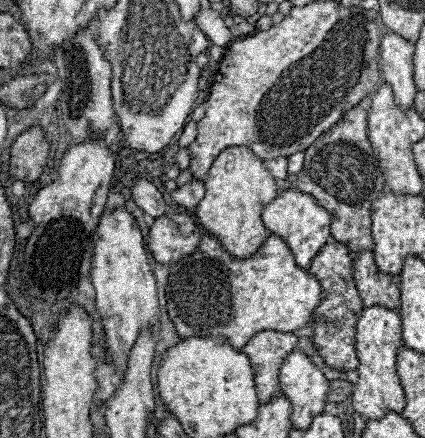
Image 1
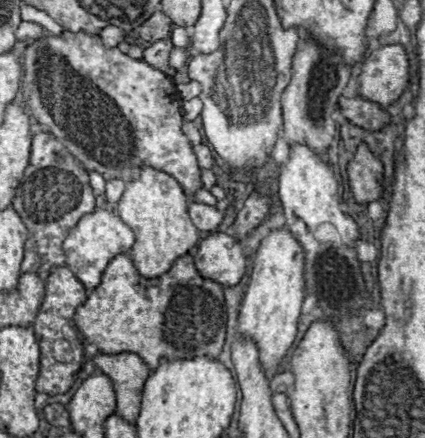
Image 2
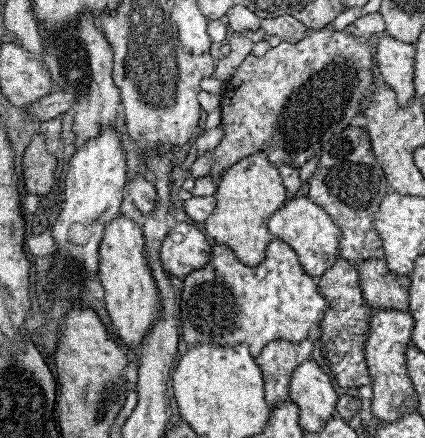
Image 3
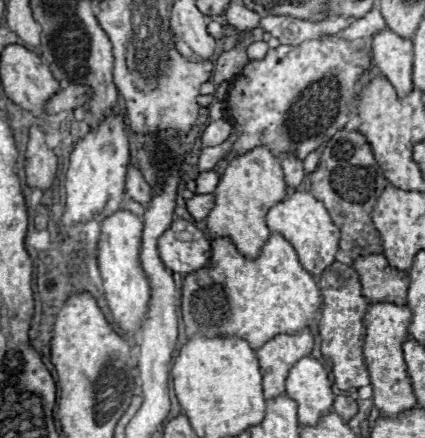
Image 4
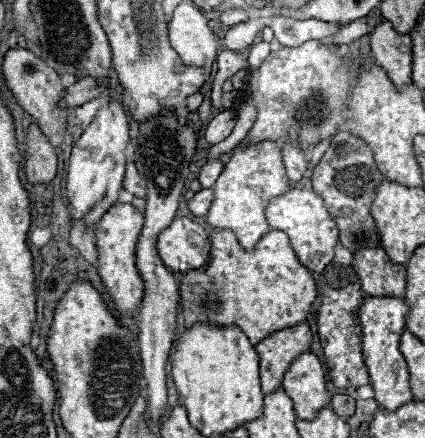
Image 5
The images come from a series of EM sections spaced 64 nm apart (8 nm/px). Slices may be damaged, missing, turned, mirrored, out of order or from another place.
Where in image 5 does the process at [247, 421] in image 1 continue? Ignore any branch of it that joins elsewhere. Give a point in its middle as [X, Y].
[215, 368]

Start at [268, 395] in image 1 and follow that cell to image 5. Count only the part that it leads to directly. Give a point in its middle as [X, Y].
[279, 350]

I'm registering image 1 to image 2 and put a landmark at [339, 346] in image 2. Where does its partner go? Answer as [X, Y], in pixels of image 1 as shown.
[54, 318]

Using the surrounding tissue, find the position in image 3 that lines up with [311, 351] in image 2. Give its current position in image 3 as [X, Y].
[95, 347]

